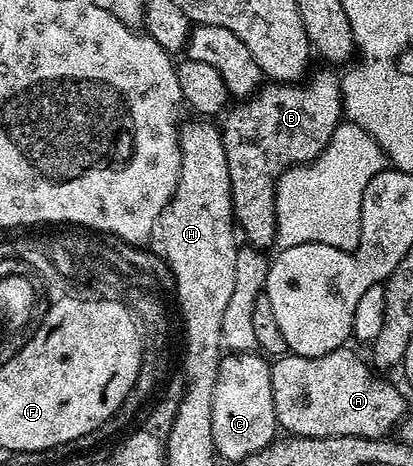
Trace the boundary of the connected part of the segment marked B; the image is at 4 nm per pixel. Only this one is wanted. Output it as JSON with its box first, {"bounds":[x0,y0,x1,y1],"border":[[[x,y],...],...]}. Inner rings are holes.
{"bounds":[221,71,343,249],"border":[[[316,71],[305,81],[267,82],[250,98],[235,102],[221,120],[234,221],[244,239],[246,234],[245,242],[255,248],[266,249],[275,242],[274,189],[278,178],[290,167],[307,164],[317,158],[329,145],[338,124],[343,122],[341,78],[330,71]]]}

